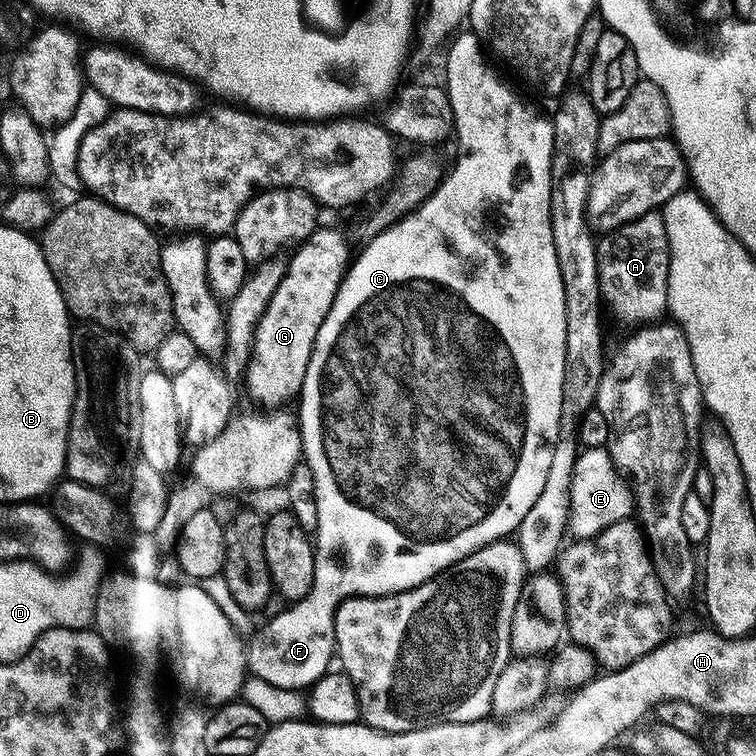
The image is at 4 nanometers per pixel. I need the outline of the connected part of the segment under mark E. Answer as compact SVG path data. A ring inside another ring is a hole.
M605 445L585 447L576 457L575 470L571 478L570 507L567 533L573 539L586 540L596 536L604 528L631 517L636 507L636 494L626 484L613 462L611 449Z

